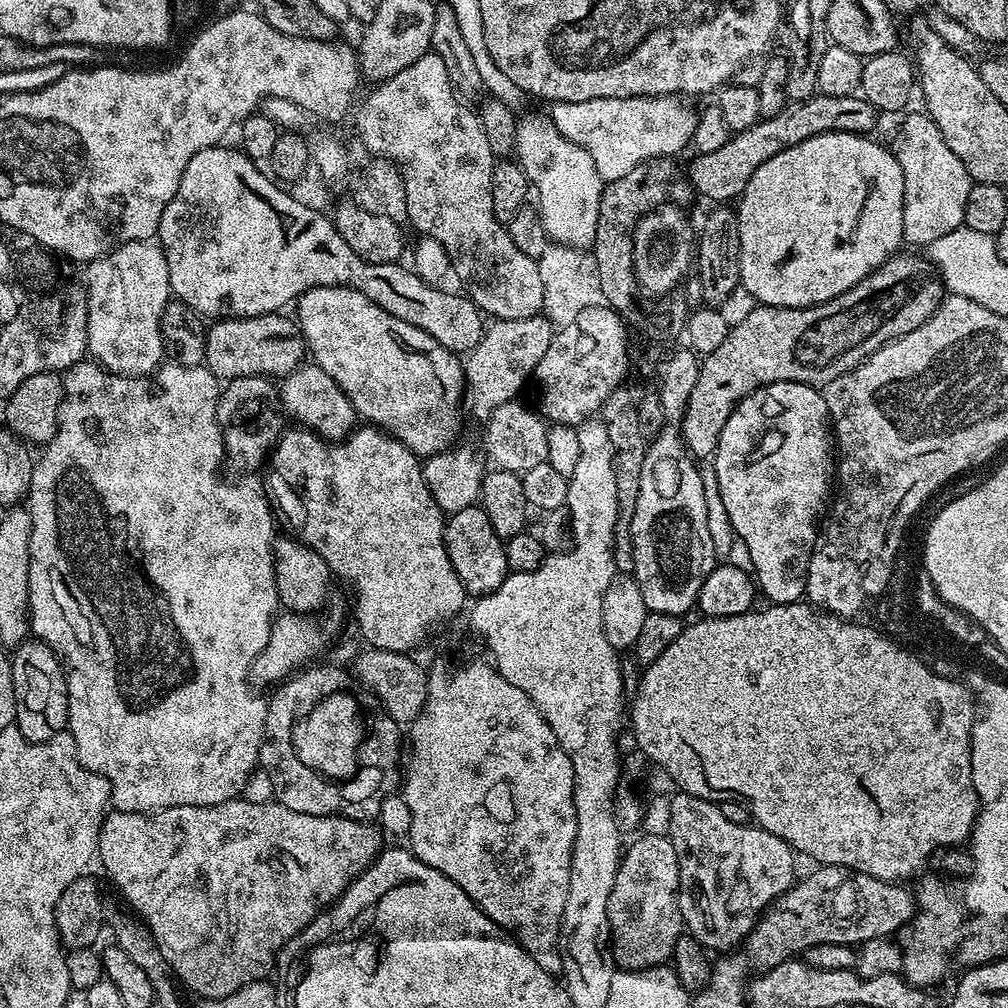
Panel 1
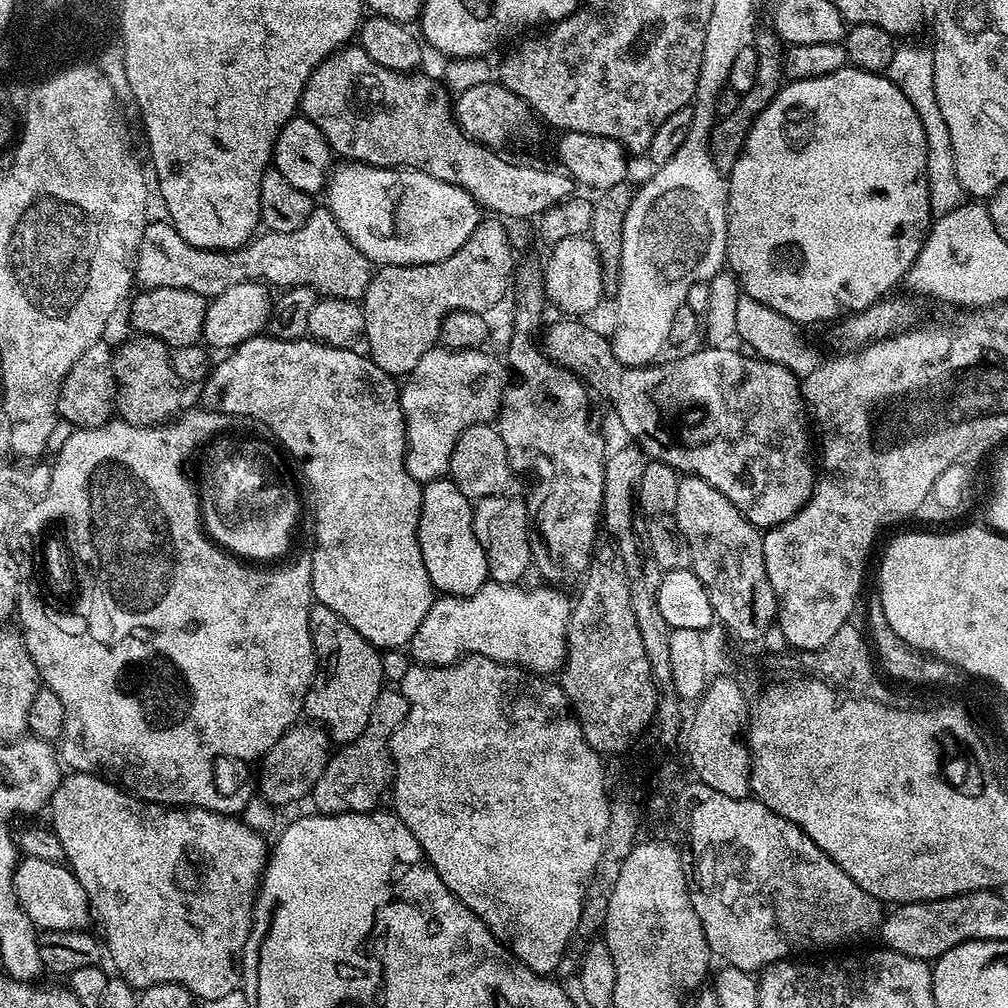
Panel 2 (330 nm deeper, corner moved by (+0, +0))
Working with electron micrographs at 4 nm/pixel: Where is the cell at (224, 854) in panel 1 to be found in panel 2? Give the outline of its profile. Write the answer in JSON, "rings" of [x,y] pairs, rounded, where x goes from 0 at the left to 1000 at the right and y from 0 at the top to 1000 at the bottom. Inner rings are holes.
{"rings":[[[71,766],[60,775],[58,784],[50,795],[52,814],[50,820],[55,825],[58,835],[62,835],[63,853],[66,860],[81,875],[81,883],[85,883],[87,893],[91,896],[94,912],[99,912],[103,920],[102,936],[105,944],[111,947],[111,956],[116,960],[118,971],[124,972],[131,979],[142,982],[155,976],[179,976],[194,989],[195,993],[220,990],[223,986],[235,983],[238,976],[238,947],[246,937],[246,928],[250,925],[250,900],[254,897],[254,884],[260,881],[260,870],[266,860],[268,837],[261,828],[244,819],[241,813],[234,810],[221,810],[203,802],[188,802],[186,800],[164,800],[153,798],[139,791],[124,786],[117,778],[104,774],[101,770],[90,770],[84,766]]]}

